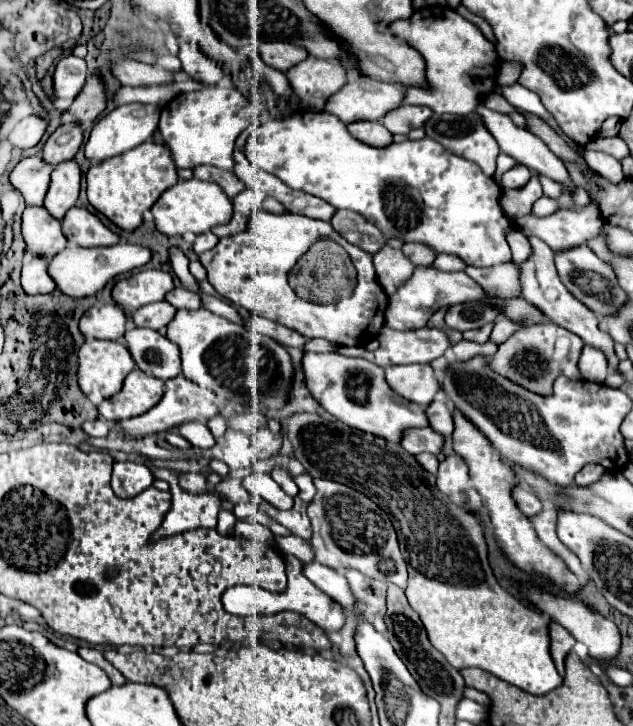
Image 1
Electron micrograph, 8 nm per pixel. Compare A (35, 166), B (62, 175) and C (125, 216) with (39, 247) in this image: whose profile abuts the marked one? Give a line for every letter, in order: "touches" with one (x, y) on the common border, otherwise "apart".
A: touches (34, 205)
B: touches (50, 213)
C: apart

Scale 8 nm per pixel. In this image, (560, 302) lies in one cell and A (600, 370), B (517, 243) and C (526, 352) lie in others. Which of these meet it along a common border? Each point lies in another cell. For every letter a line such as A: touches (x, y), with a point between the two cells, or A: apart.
A: touches (603, 353)
B: touches (530, 253)
C: touches (566, 329)

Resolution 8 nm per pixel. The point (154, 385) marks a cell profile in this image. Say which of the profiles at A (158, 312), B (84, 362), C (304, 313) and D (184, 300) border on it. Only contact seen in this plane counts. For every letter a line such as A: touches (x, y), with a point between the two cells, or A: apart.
A: apart
B: touches (119, 390)
C: apart
D: apart

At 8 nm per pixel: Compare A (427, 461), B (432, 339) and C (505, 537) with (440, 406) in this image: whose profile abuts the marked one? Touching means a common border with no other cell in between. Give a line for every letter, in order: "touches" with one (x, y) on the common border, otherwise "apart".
A: apart
B: apart
C: touches (453, 422)

